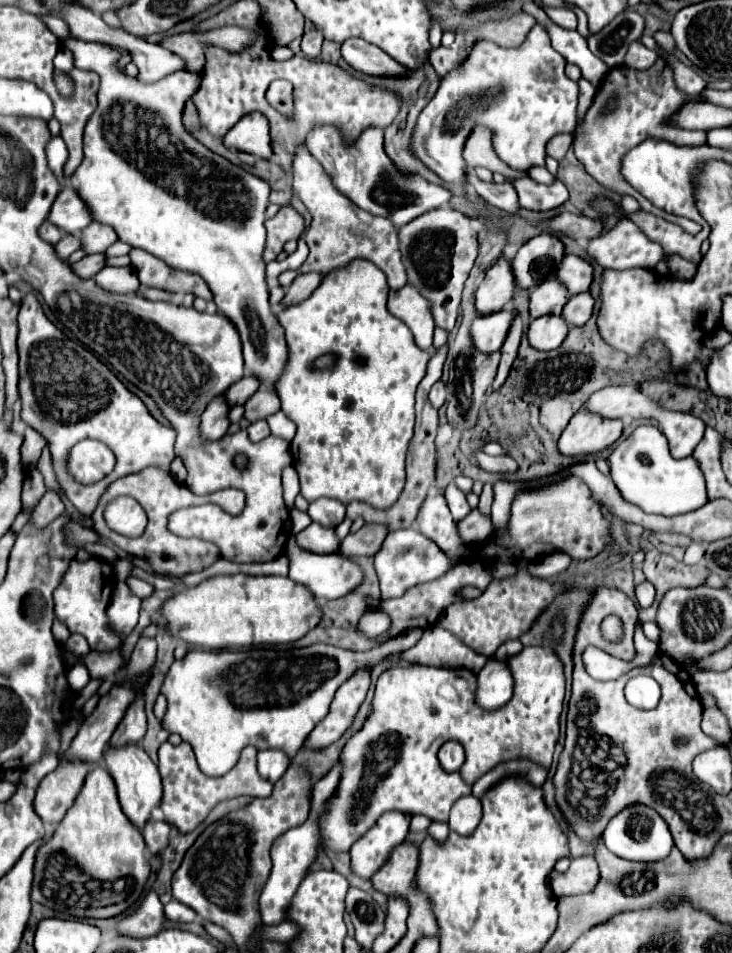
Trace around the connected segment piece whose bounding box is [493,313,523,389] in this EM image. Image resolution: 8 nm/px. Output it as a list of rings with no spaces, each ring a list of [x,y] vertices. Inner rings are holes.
[[[515,313],[515,319],[511,323],[511,333],[507,333],[507,339],[501,347],[501,361],[499,361],[499,373],[493,381],[493,389],[499,389],[503,385],[503,381],[507,379],[509,375],[509,369],[511,369],[511,363],[517,355],[517,347],[519,347],[519,341],[521,341],[521,333],[523,333],[523,323],[521,323],[521,315]]]

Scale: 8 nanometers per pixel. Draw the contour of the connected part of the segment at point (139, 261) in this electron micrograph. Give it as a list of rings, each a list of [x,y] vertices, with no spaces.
[[[131,249],[129,259],[141,285],[145,287],[163,289],[169,293],[193,293],[195,297],[203,297],[205,301],[213,299],[211,289],[199,275],[177,271],[143,249]]]

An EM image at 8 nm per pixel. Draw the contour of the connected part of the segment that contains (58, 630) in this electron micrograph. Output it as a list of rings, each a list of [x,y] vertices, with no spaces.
[[[55,619],[55,623],[52,625],[52,633],[53,637],[55,637],[55,641],[59,643],[59,645],[63,645],[67,639],[69,639],[69,631],[67,631],[67,627],[65,627],[64,623],[61,623],[61,621],[57,621]]]

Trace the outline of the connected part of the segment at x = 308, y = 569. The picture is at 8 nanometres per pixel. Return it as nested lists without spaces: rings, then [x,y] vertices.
[[[295,539],[289,541],[289,545],[287,545],[287,555],[289,555],[289,559],[291,559],[289,577],[291,577],[295,583],[307,587],[307,589],[313,593],[313,597],[315,597],[317,601],[339,599],[339,597],[347,595],[349,591],[353,591],[353,589],[361,583],[361,579],[363,579],[363,573],[359,571],[359,567],[355,567],[353,561],[343,559],[343,557],[339,557],[339,555],[335,555],[335,553],[317,555],[317,553],[311,553],[311,551],[303,551],[303,549],[297,547]]]

